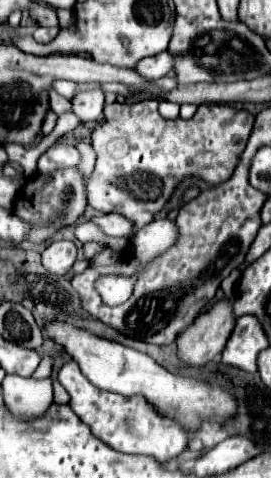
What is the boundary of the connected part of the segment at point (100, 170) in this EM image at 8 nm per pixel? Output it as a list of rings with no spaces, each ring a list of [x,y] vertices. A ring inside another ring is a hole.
[[[143,99],[139,103],[111,103],[105,107],[105,121],[91,133],[91,147],[97,153],[95,171],[87,183],[89,205],[101,213],[119,213],[133,223],[133,235],[143,229],[153,217],[165,209],[173,191],[187,177],[197,177],[209,185],[225,183],[249,141],[255,117],[247,111],[229,109],[229,105],[199,105],[191,119],[163,119],[157,111],[157,99]]]

